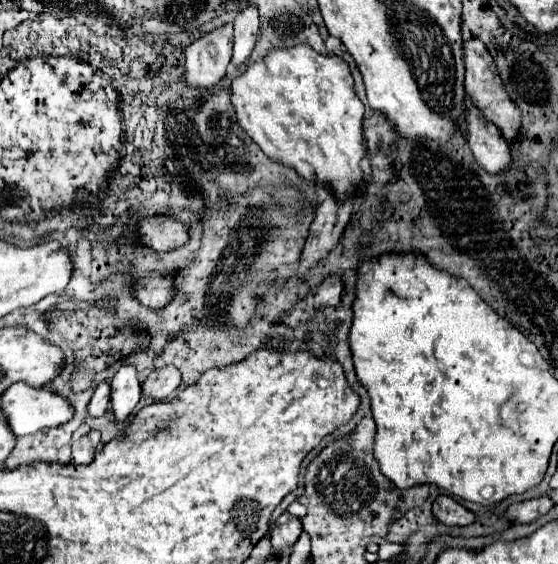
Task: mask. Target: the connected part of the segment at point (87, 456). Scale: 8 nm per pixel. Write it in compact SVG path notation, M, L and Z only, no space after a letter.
M91 429L87 435L83 435L71 443L71 463L89 465L93 461L93 455L99 445L101 445L101 431Z

